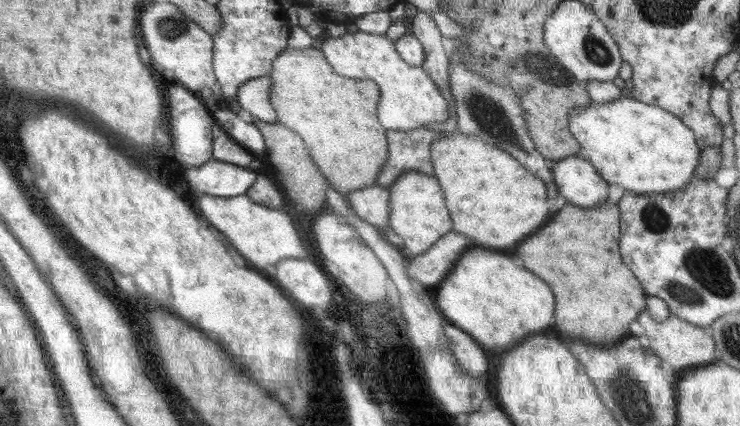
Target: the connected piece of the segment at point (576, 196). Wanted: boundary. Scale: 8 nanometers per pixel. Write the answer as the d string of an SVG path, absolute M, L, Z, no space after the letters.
M582 155L561 158L552 170L558 192L568 203L590 208L609 200L606 179Z

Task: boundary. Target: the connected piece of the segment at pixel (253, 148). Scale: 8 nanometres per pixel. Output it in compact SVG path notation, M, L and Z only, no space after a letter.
M216 110L214 118L227 133L240 146L252 154L264 154L265 140L261 130L250 122L245 122L230 110Z

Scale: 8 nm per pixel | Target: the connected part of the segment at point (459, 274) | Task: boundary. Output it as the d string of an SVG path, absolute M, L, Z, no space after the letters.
M470 247L459 256L454 268L437 286L436 299L442 314L446 314L446 318L450 318L452 324L468 332L481 347L490 350L492 356L494 352L501 355L509 351L520 341L524 341L528 334L546 332L548 328L554 326L554 296L550 286L530 270L516 266L512 256L506 256L500 250Z

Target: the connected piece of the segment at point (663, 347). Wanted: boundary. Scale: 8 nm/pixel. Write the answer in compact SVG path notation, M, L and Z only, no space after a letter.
M646 309L638 318L637 324L638 330L649 338L649 347L654 354L669 362L678 374L682 370L686 370L686 368L704 364L709 365L710 362L714 363L716 360L714 350L717 348L717 343L712 337L711 331L694 326L686 322L686 319L678 318L674 313L670 313L670 318L668 319L657 321L650 316L650 311Z

